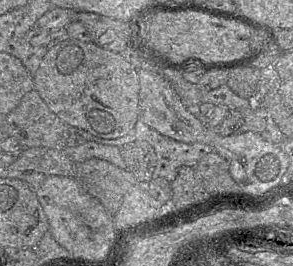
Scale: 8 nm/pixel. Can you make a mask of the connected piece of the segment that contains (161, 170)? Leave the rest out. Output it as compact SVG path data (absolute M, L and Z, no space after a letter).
M141 118L127 135L116 139L99 138L86 130L77 129L85 141L102 145L120 148L136 140L148 142L157 158L152 178L165 178L170 183L176 178L181 166L195 167L202 157L214 151L211 146L203 143L185 143L164 136L146 125Z

